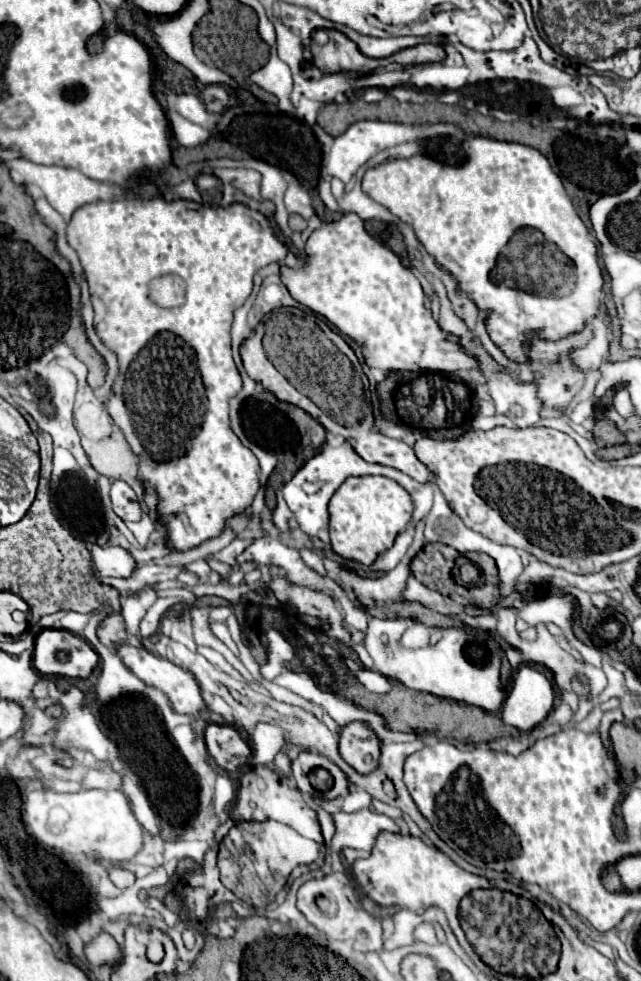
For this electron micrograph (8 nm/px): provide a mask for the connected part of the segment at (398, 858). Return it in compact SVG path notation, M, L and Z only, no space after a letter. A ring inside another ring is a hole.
M382 832L368 858L360 858L352 864L352 872L364 892L380 906L410 908L418 914L424 906L458 906L462 896L472 888L492 888L494 884L482 876L470 874L456 866L436 846L424 844L420 838Z

